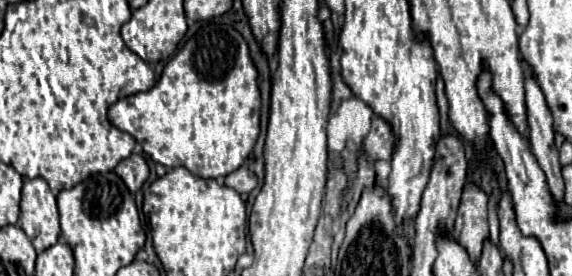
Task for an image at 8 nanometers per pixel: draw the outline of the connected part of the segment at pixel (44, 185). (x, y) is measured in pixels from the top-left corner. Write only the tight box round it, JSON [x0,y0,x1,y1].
[18,178,60,252]

